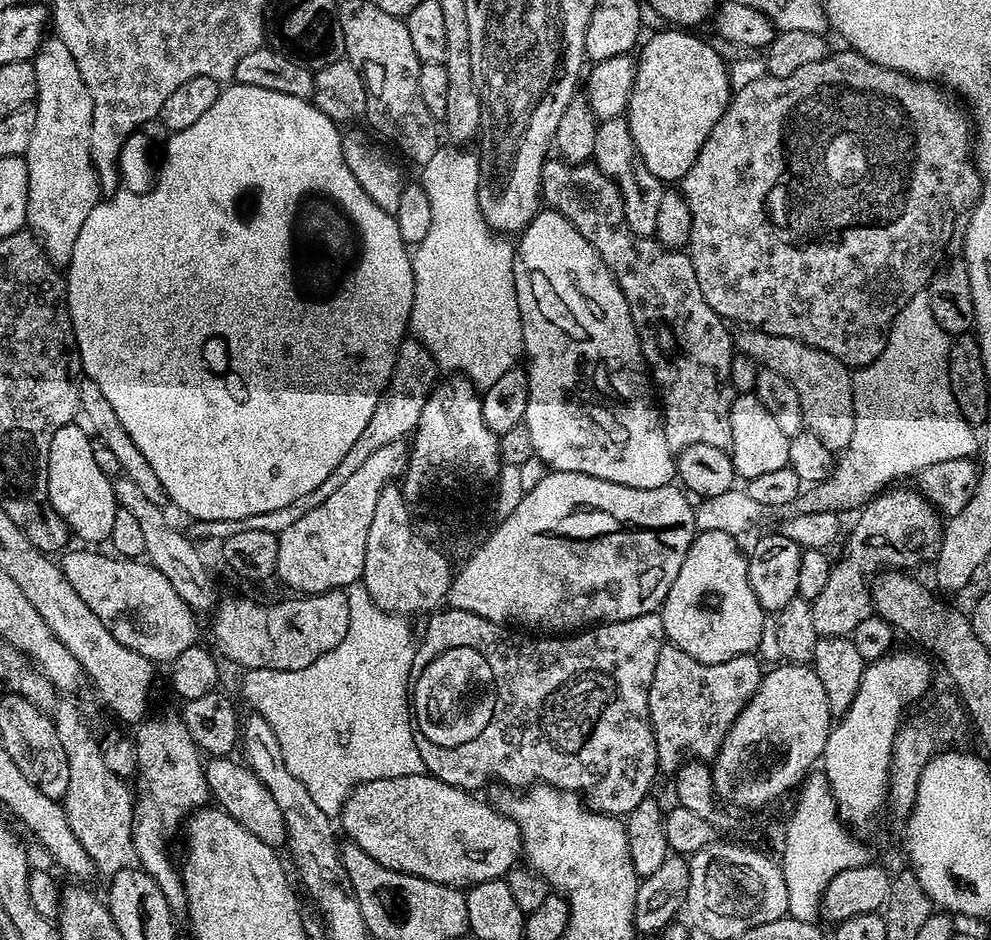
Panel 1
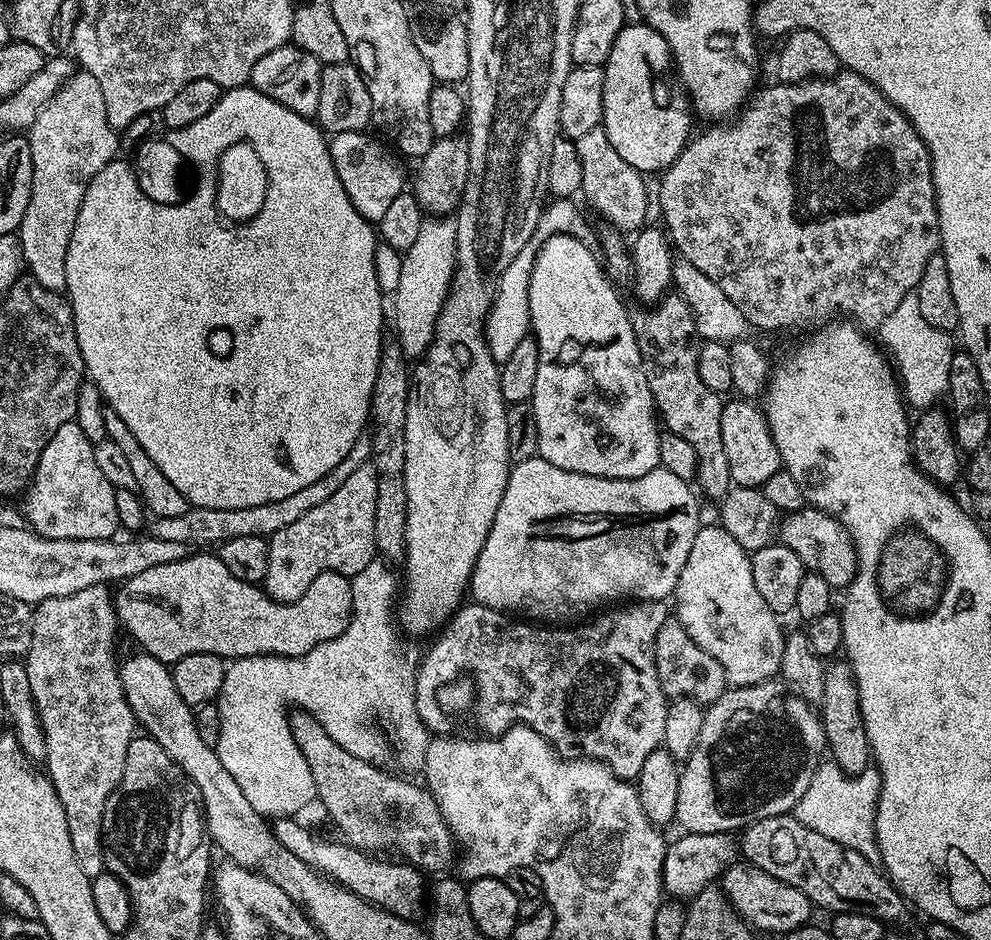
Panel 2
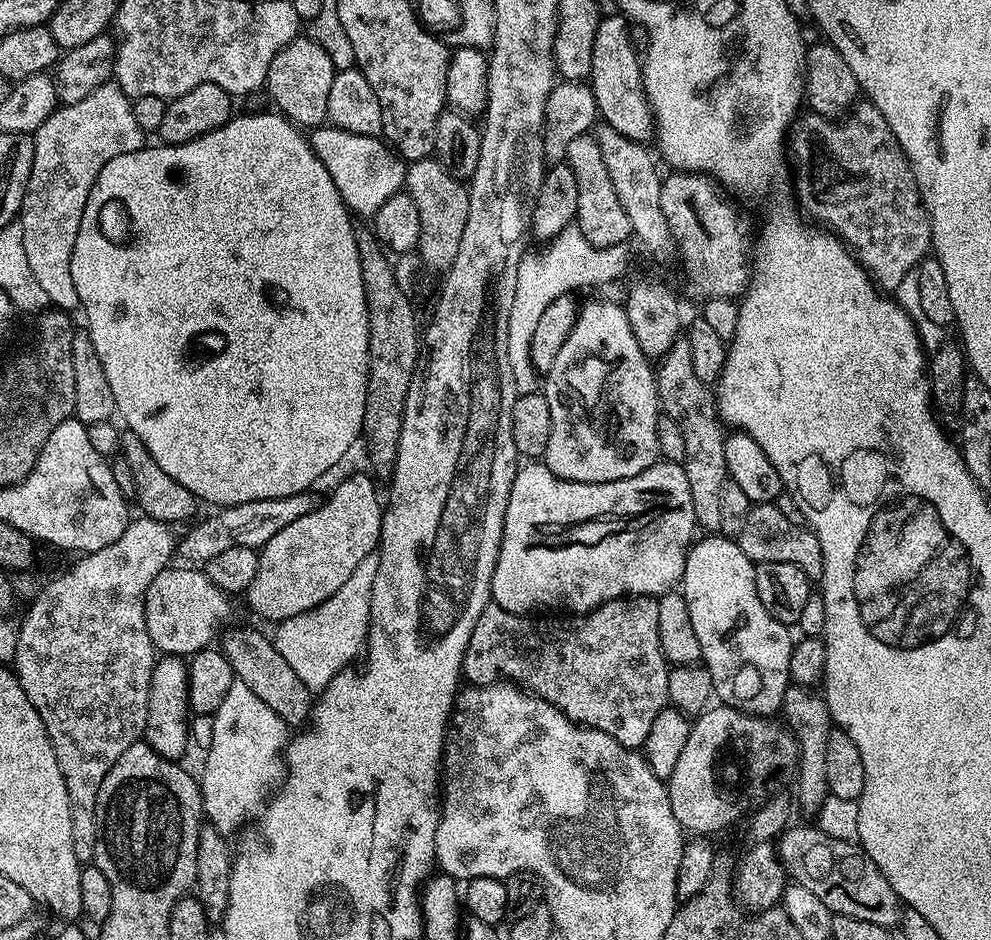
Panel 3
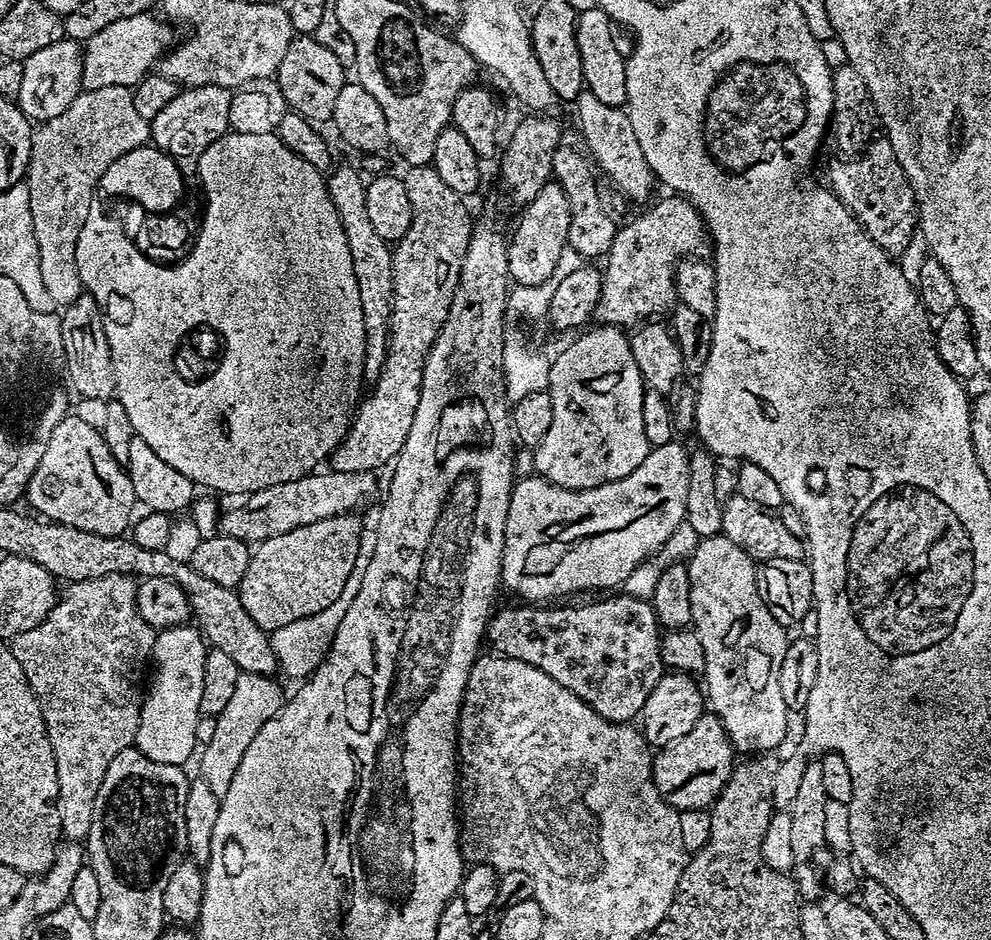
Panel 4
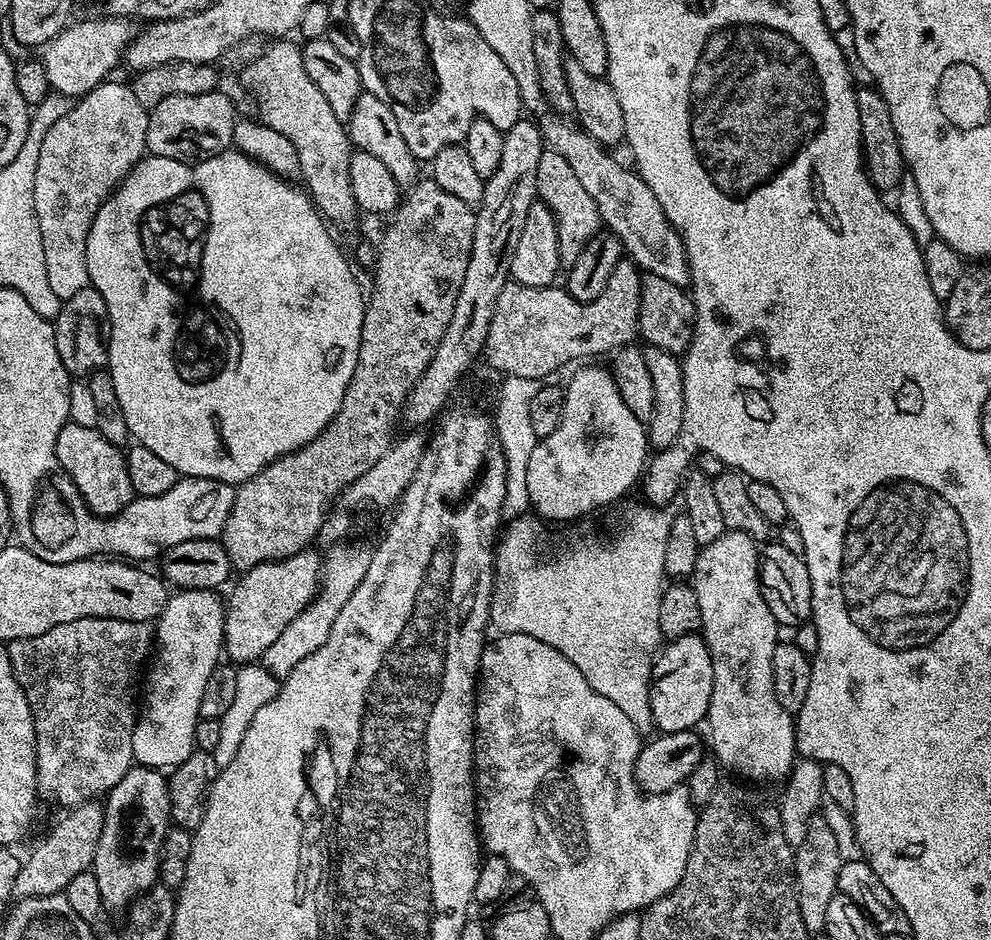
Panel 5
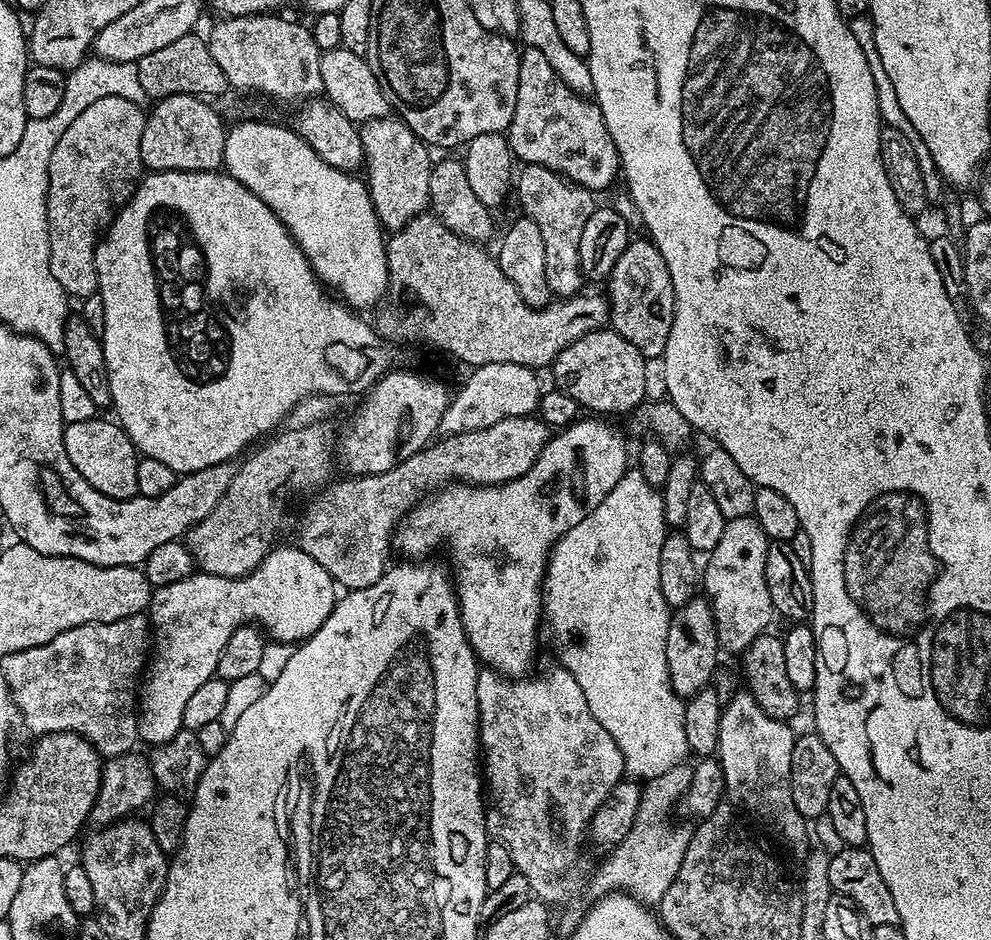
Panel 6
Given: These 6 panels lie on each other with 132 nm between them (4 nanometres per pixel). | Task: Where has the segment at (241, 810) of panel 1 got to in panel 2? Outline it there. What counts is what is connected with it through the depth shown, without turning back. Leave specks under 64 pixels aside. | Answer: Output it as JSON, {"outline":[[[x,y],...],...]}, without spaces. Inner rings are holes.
{"outline":[[[280,818],[272,824],[272,833],[290,850],[290,854],[302,858],[302,862],[315,868],[317,872],[331,878],[341,888],[347,888],[348,891],[360,897],[361,900],[367,900],[368,903],[383,908],[386,912],[391,912],[393,916],[401,918],[411,917],[412,911],[420,904],[420,899],[425,899],[426,888],[424,892],[424,880],[421,869],[407,863],[396,862],[400,864],[391,864],[391,859],[380,858],[384,860],[375,860],[375,855],[369,854],[363,848],[355,848],[353,844],[339,842],[340,844],[331,844],[328,840],[323,840],[320,836],[311,836],[296,818]]]}

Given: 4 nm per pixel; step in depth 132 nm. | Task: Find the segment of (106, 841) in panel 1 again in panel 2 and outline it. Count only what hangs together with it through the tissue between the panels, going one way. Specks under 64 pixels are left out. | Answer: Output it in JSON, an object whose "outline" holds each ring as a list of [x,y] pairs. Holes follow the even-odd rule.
{"outline":[[[102,584],[86,586],[84,590],[78,590],[78,594],[66,594],[58,598],[46,598],[35,605],[32,613],[32,637],[28,647],[28,655],[24,669],[30,678],[30,694],[34,694],[34,706],[38,710],[38,718],[42,722],[42,730],[46,738],[46,775],[51,780],[62,806],[66,810],[66,822],[70,826],[70,842],[74,842],[74,854],[78,858],[78,866],[90,878],[102,874],[104,867],[104,853],[100,847],[100,835],[102,834],[102,818],[104,817],[104,807],[112,796],[113,790],[122,782],[122,774],[126,766],[126,750],[130,750],[132,737],[137,735],[138,721],[132,713],[130,702],[124,693],[124,687],[120,681],[120,669],[118,659],[116,660],[116,628],[118,632],[118,621],[116,619],[116,606],[113,593]]]}

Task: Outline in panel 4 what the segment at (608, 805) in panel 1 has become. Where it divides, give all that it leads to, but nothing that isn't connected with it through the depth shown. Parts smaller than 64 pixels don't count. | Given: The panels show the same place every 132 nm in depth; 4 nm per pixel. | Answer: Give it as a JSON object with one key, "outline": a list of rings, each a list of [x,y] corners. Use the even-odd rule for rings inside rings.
{"outline":[[[619,595],[609,600],[596,600],[593,604],[580,604],[577,608],[524,606],[528,608],[504,608],[501,612],[499,609],[488,622],[487,643],[492,643],[499,655],[538,666],[538,670],[550,674],[550,678],[585,700],[607,720],[615,724],[635,721],[635,716],[637,719],[643,713],[650,690],[658,686],[666,671],[660,653],[662,629],[656,620],[656,610],[647,599]]]}

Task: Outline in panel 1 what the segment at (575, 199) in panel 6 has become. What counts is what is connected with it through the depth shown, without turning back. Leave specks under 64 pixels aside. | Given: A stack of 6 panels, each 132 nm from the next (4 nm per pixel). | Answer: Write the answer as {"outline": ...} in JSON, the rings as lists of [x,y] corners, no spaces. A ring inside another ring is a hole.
{"outline":[[[624,116],[601,120],[597,123],[592,160],[596,167],[602,170],[602,174],[606,174],[618,186],[624,207],[624,217],[630,230],[634,230],[634,234],[639,236],[655,237],[658,210],[662,194],[666,191],[666,184],[654,174],[650,174],[650,170],[646,170],[646,162],[642,162],[634,146],[628,121]]]}

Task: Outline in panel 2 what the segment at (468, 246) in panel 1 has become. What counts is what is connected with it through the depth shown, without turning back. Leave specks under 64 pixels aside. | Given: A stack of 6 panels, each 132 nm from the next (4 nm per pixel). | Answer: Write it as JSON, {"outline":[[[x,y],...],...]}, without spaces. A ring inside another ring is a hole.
{"outline":[[[556,202],[553,208],[545,207],[540,213],[540,221],[536,227],[536,232],[532,235],[532,240],[518,250],[518,258],[506,266],[506,270],[500,276],[496,285],[496,299],[492,301],[492,311],[488,313],[486,321],[486,335],[488,345],[492,351],[492,356],[497,362],[503,362],[514,354],[514,349],[518,347],[518,342],[522,342],[524,336],[529,335],[532,319],[530,318],[530,302],[528,301],[528,287],[532,277],[532,267],[536,265],[536,256],[540,252],[540,245],[547,242],[552,236],[563,233],[564,228],[564,208],[563,203]],[[429,215],[422,222],[422,230],[418,230],[418,238],[408,252],[403,253],[400,264],[400,277],[396,280],[396,328],[400,334],[398,343],[405,357],[423,357],[432,344],[432,329],[436,327],[436,319],[442,310],[444,300],[452,282],[452,274],[456,270],[456,222],[452,218],[441,218]]]}

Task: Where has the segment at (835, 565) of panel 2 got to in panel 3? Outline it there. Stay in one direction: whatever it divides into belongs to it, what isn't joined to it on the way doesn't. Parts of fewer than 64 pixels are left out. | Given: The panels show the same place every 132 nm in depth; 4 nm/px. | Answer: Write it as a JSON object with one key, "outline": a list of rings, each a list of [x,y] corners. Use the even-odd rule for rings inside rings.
{"outline":[[[775,503],[752,504],[744,515],[738,529],[738,543],[742,554],[755,565],[766,562],[790,562],[797,564],[808,575],[809,581],[816,582],[824,575],[822,546],[811,528],[794,525],[776,508]]]}

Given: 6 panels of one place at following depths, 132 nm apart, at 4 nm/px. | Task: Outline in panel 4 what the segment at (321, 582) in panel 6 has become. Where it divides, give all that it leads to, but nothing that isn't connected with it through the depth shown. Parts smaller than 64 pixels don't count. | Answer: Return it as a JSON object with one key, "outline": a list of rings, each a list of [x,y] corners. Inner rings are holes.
{"outline":[[[191,623],[157,631],[152,647],[151,663],[156,664],[156,677],[151,677],[150,687],[140,711],[140,725],[136,731],[135,747],[154,762],[187,765],[192,751],[197,751],[196,731],[202,706],[202,672],[206,670],[209,645],[204,633]]]}

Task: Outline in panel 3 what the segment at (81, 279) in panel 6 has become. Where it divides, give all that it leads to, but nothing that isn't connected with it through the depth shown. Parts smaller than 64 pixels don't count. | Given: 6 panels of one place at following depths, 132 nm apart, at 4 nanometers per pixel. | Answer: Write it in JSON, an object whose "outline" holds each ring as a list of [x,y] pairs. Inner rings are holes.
{"outline":[[[99,84],[86,98],[57,107],[32,136],[34,158],[18,223],[30,270],[38,278],[38,286],[42,286],[49,305],[61,312],[72,314],[80,308],[70,262],[74,242],[78,242],[78,226],[82,226],[86,202],[98,174],[102,174],[102,166],[110,158],[118,158],[118,154],[130,154],[145,147],[146,133],[135,121],[132,105],[119,84]]]}

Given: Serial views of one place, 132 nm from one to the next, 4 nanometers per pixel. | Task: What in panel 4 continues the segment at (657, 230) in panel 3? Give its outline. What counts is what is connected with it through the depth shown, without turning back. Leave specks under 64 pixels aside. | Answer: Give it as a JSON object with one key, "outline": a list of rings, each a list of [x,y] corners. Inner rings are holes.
{"outline":[[[583,91],[574,101],[576,120],[580,123],[580,132],[588,142],[587,151],[608,174],[609,178],[632,200],[644,200],[652,192],[654,177],[646,162],[646,154],[642,154],[642,146],[638,146],[638,137],[634,134],[634,126],[630,126],[630,118],[624,108],[615,108],[596,98],[590,91]]]}

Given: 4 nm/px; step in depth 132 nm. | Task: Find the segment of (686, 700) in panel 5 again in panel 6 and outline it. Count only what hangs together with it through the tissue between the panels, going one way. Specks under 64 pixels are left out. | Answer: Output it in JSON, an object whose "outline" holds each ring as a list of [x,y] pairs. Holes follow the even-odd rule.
{"outline":[[[697,594],[690,602],[675,609],[668,621],[666,666],[673,692],[681,698],[689,698],[697,695],[703,688],[709,687],[713,683],[712,675],[716,672],[716,652],[720,651],[712,605],[703,595]]]}

